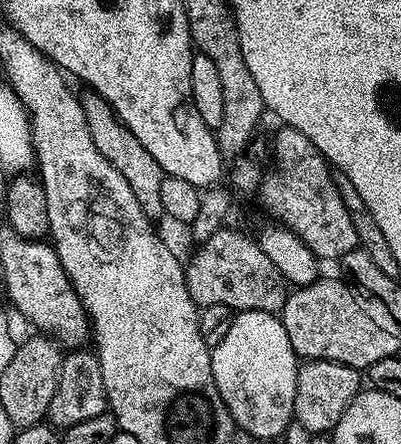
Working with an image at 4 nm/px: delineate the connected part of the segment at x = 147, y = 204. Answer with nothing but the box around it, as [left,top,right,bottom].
[80,93,166,221]

